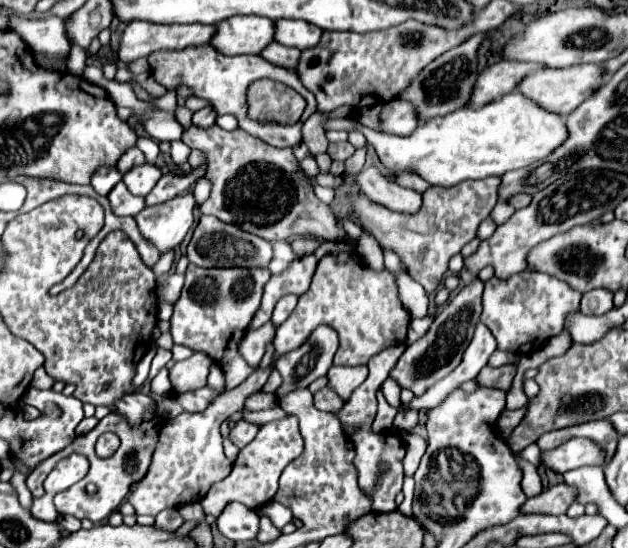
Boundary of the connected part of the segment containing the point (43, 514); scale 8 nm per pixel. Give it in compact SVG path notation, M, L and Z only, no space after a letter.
M51 496L33 498L29 512L31 512L35 518L39 518L39 520L47 520L47 522L55 522L55 520L57 520L57 512L55 512L53 498L51 498Z

